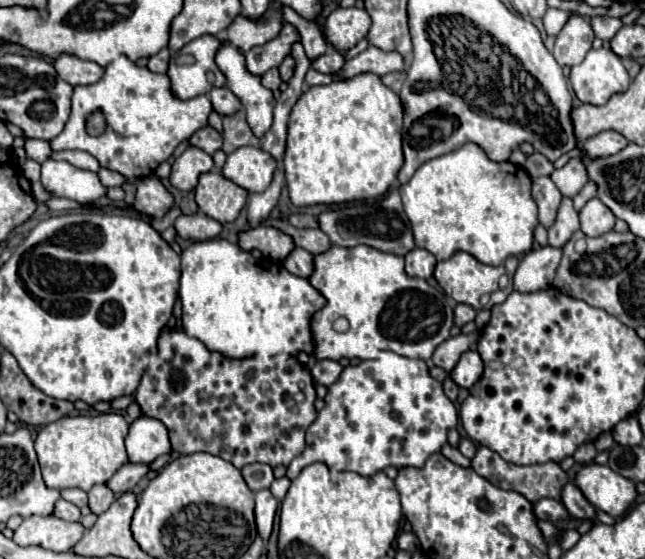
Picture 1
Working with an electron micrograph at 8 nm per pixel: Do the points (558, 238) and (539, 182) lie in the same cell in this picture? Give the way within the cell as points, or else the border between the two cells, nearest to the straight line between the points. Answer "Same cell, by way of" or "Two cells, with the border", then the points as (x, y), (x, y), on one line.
Two cells, with the border (548, 229), (554, 224), (555, 218), (557, 217), (559, 211), (559, 206), (561, 205), (563, 198)

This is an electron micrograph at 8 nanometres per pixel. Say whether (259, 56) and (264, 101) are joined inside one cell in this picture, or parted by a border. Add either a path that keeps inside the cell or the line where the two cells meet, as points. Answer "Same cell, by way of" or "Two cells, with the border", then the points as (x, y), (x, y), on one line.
Two cells, with the border (245, 52), (246, 65), (248, 71), (250, 71), (250, 73), (253, 73), (254, 75), (261, 76)

